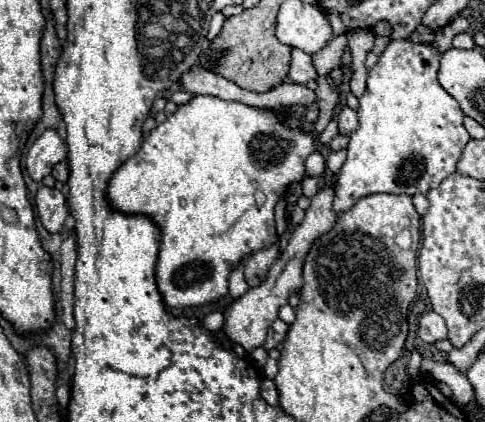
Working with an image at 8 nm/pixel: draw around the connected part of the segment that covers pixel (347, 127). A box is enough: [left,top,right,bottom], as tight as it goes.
[338,106,358,134]

